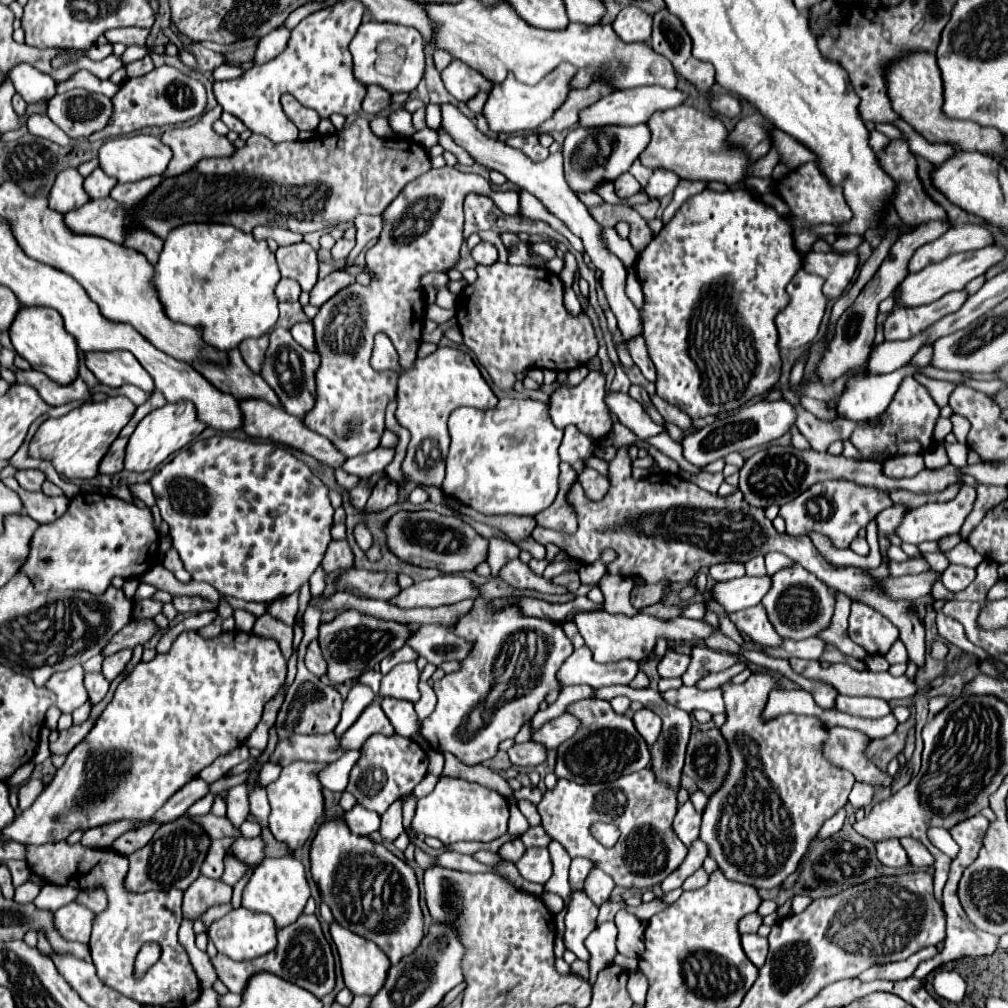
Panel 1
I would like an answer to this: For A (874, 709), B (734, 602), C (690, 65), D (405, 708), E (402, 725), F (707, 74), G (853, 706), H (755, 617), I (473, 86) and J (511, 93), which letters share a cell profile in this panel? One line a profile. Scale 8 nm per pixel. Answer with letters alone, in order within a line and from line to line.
A G
B
C F
D E
H
I
J

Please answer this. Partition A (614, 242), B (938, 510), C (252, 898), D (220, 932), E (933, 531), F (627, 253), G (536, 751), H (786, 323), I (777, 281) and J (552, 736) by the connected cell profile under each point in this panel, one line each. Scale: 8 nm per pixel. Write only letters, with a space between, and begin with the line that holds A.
A F
B E
C
D
G
H
I
J

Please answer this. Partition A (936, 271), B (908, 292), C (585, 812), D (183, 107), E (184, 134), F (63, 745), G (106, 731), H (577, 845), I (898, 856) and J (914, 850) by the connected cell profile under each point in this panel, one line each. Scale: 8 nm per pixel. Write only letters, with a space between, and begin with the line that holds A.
A B
C H
D
E
F
G
I
J

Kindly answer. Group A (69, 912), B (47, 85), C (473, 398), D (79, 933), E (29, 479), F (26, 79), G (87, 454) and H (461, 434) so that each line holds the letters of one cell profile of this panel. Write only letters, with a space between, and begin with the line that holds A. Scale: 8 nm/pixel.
A D
B F
C
E
G
H

